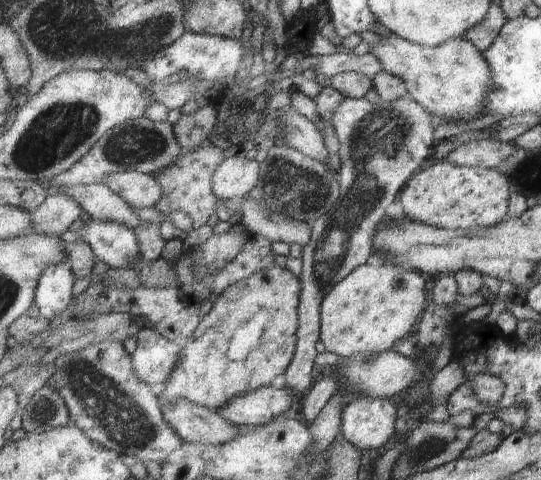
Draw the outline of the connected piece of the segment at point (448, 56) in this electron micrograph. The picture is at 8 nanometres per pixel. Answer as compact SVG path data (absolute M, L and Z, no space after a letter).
M383 31L380 37L380 43L369 46L369 53L379 59L385 70L405 80L411 98L433 115L452 122L459 119L468 121L485 115L482 102L492 93L493 76L482 51L470 40L464 36L453 37L436 47L428 47L395 33L387 35Z

